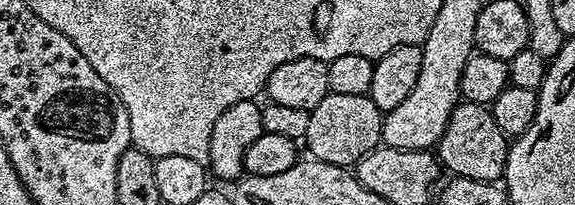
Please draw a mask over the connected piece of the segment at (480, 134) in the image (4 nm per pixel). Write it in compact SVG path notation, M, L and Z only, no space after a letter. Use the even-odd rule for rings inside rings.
M461 100L450 115L444 134L439 139L438 160L449 174L496 183L504 176L509 148L509 138L500 130L491 112L483 105Z

